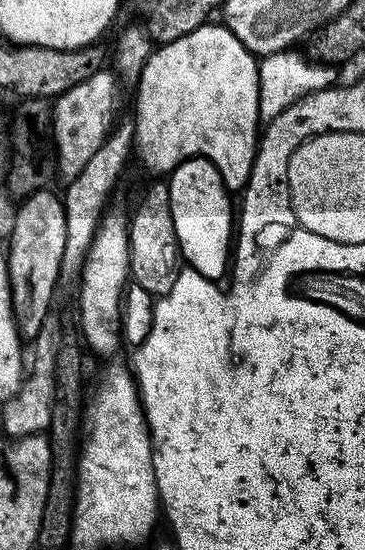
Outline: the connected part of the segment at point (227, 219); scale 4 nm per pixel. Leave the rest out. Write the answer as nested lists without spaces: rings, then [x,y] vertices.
[[[207,156],[186,158],[176,170],[171,171],[169,185],[171,187],[173,220],[177,228],[177,238],[180,248],[183,250],[186,265],[194,273],[206,278],[212,280],[222,279],[222,274],[225,273],[224,275],[226,275],[228,273],[229,263],[233,258],[233,214],[231,218],[232,195],[223,182],[223,174],[219,171],[218,165]]]

